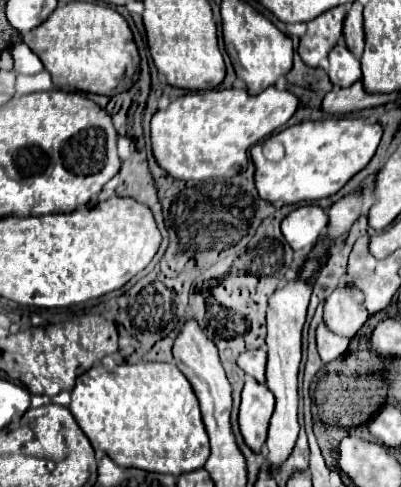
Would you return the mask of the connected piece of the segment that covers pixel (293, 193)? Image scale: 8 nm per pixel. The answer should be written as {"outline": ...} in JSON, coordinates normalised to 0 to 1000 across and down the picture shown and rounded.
{"outline":[[[860,240],[860,244],[796,244],[761,248],[716,261],[681,281],[711,302],[711,322],[701,331],[671,331],[656,318],[656,298],[641,294],[626,306],[636,351],[636,380],[656,409],[686,417],[706,409],[711,417],[781,413],[835,400],[885,355],[915,343],[935,306],[950,290],[955,261],[945,253],[915,253],[910,244]]]}

